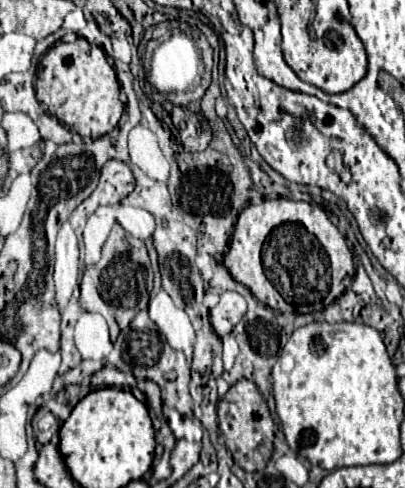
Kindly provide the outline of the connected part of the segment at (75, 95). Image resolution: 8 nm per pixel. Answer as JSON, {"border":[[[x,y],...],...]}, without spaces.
{"border":[[[77,38],[71,44],[57,42],[43,54],[37,66],[35,92],[49,114],[57,116],[71,132],[93,140],[109,134],[125,110],[119,100],[121,86],[115,70],[107,62],[105,52],[99,46],[91,46],[85,38]]]}

